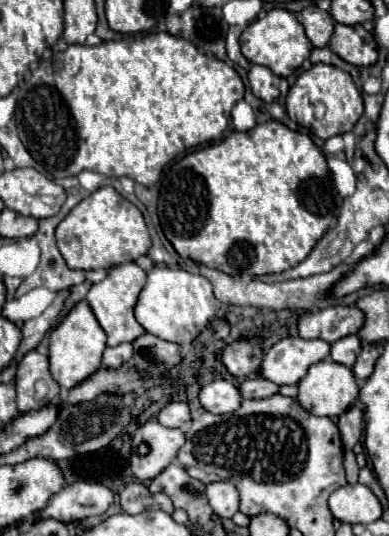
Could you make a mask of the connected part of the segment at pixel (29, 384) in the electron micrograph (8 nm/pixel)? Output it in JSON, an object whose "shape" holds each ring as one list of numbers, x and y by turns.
{"shape":[[29,351,19,367,17,367,17,409,19,413,27,413,33,409,41,409,43,401,35,399,35,383,45,381,49,387,47,399,53,401,61,395,59,385,49,373,49,359,47,355,41,355,37,351]]}

